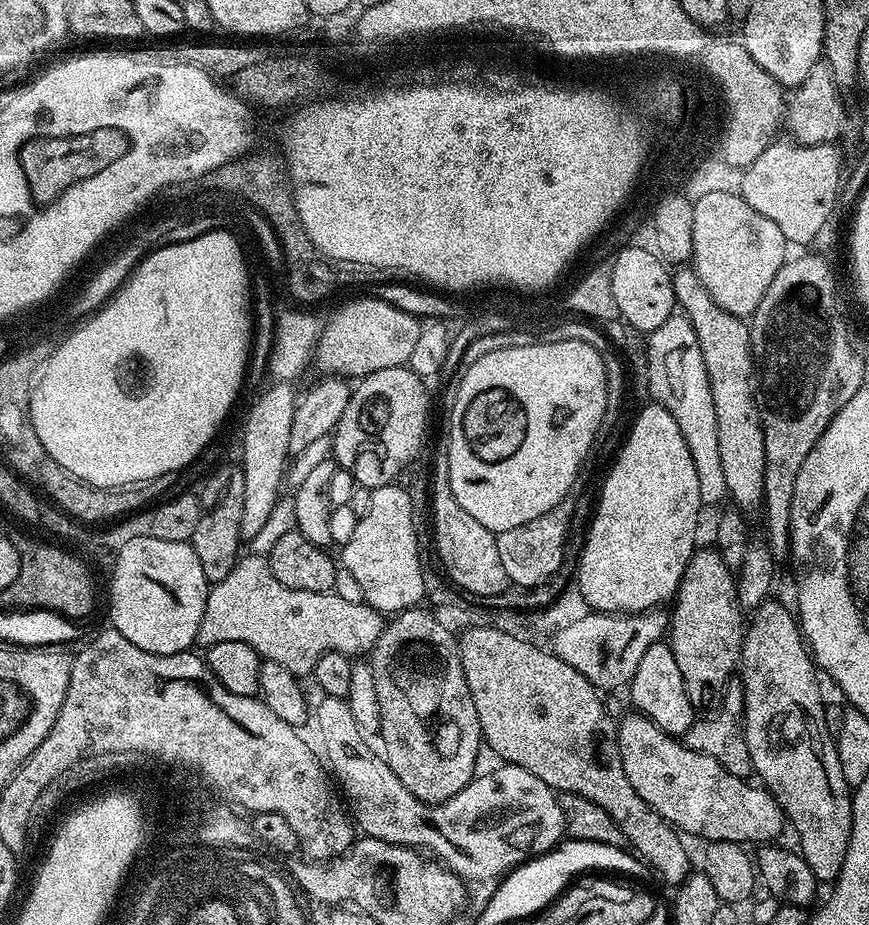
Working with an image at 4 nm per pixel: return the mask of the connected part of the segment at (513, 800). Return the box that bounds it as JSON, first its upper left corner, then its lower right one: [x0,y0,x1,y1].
[314,695,566,882]

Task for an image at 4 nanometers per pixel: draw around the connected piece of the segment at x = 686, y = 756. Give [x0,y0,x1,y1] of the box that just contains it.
[616,714,786,846]

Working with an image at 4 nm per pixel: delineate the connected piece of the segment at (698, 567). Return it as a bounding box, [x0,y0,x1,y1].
[670,547,746,710]

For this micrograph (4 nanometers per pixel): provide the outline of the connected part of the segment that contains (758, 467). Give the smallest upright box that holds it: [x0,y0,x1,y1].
[672,267,766,509]

